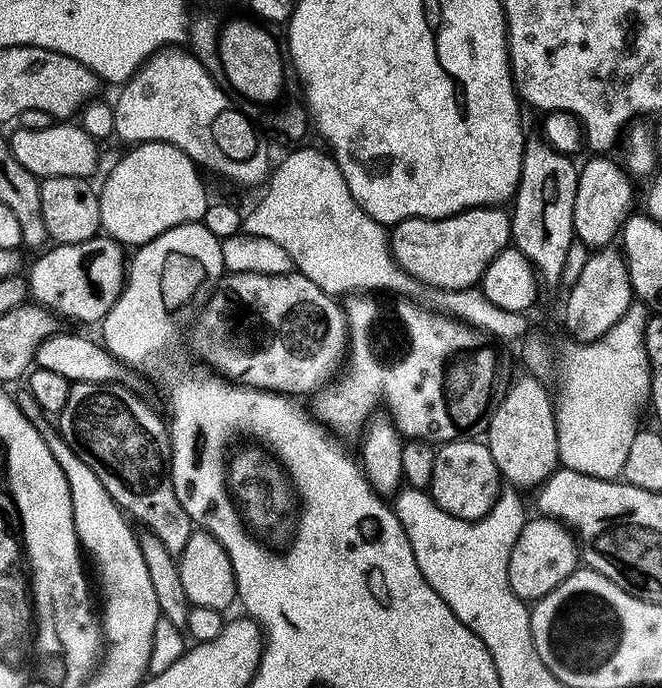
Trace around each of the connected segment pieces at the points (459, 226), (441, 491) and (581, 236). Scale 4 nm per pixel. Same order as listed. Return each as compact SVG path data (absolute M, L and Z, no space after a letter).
M489 206L468 208L441 220L404 220L391 229L390 247L392 259L413 280L429 284L432 290L457 292L479 285L488 263L509 247L511 238L509 213L503 207Z
M457 438L436 448L432 478L428 487L436 505L463 520L480 520L491 510L502 487L502 477L483 439Z
M607 155L592 156L579 169L578 190L574 198L574 222L572 231L575 239L584 242L589 248L598 249L611 245L615 234L621 231L624 221L631 215L634 202L633 181L629 173Z

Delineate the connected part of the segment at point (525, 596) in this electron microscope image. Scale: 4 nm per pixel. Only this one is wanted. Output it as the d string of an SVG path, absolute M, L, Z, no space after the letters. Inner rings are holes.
M537 515L522 526L510 554L510 590L525 602L541 600L578 568L578 541L559 520Z

